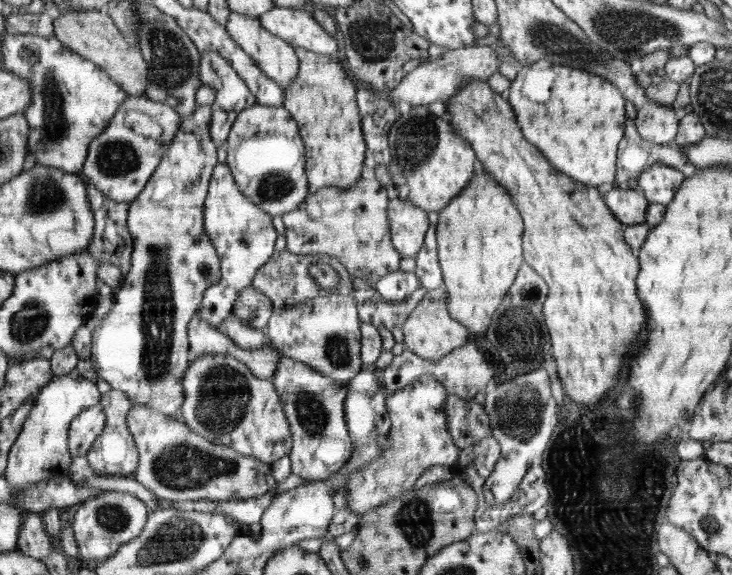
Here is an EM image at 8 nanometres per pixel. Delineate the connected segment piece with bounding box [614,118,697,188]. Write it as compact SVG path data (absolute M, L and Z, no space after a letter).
M627 119L625 136L618 147L618 178L614 185L628 187L628 180L637 179L652 164L666 164L684 174L684 178L692 177L697 170L686 160L686 154L678 150L674 144L654 144L644 140L638 133L635 122Z

